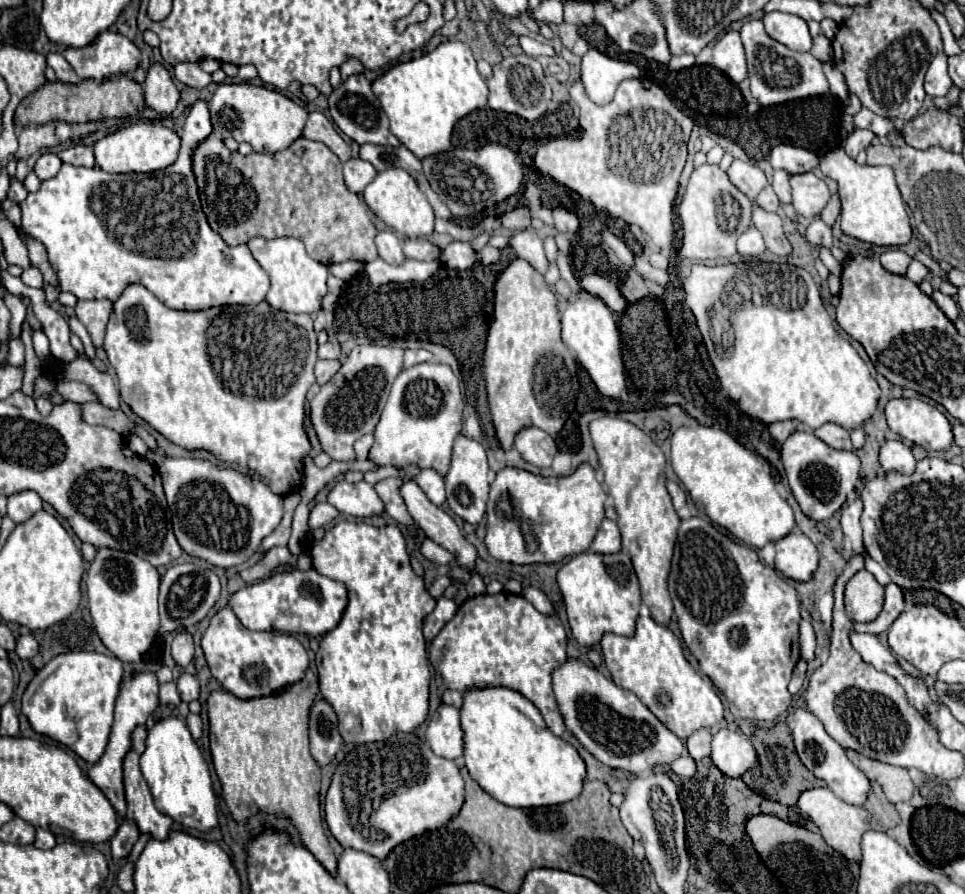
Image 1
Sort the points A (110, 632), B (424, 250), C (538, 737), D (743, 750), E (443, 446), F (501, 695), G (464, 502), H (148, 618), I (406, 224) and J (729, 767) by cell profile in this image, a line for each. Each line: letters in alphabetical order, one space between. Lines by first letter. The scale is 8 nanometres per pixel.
A H
B
C F
D J
E
G
I

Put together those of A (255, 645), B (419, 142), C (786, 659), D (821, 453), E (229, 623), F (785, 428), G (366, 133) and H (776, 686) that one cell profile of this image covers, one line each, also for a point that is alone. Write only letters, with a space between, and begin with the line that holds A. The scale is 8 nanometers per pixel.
A E
B
C H
D
F
G

